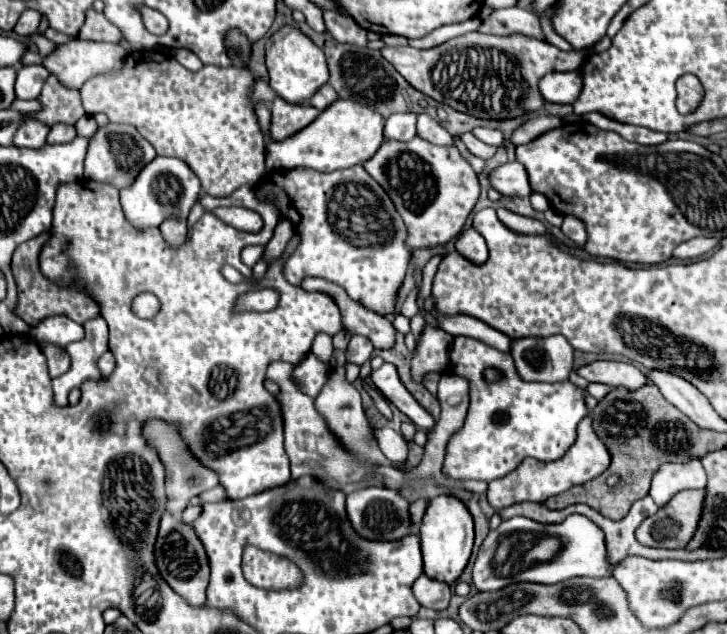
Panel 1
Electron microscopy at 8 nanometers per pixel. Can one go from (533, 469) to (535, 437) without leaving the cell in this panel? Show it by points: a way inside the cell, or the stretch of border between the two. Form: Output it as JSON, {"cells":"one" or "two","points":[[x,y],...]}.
{"cells":"two","points":[[488,483],[512,472],[525,458],[536,458],[542,461],[555,461],[562,458],[575,443],[579,422],[586,417]]}

